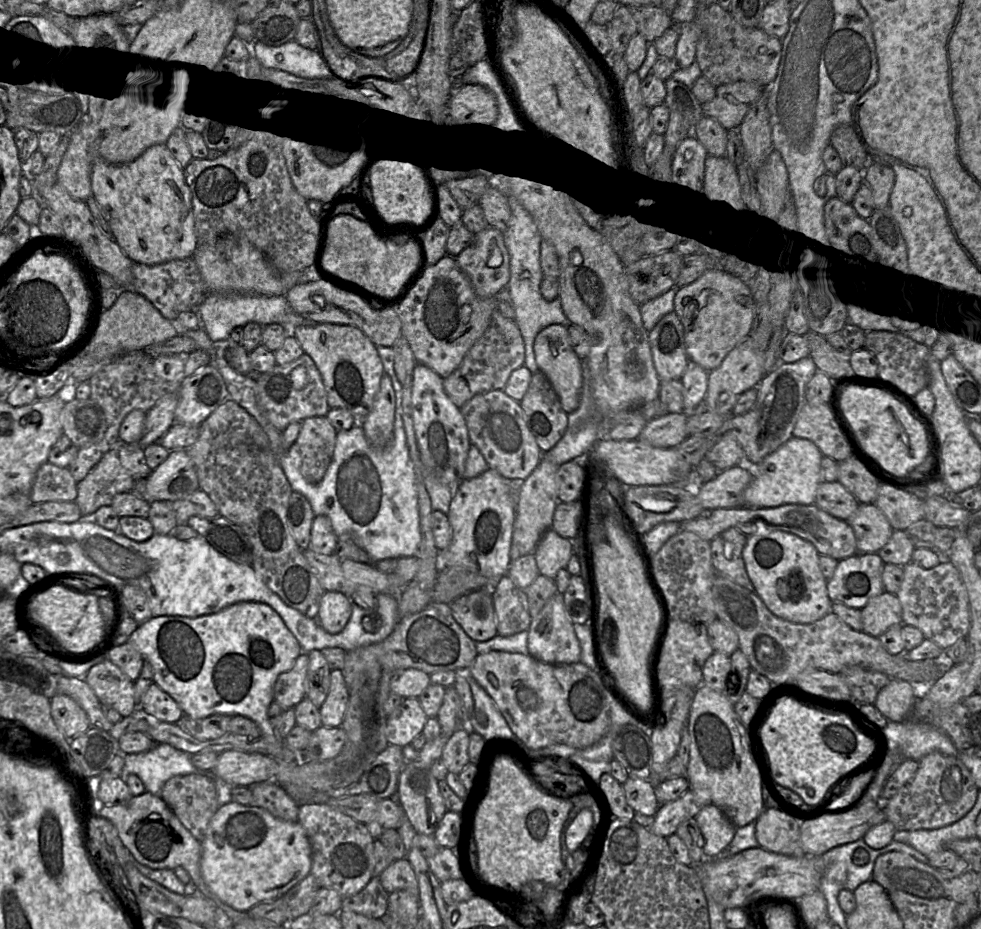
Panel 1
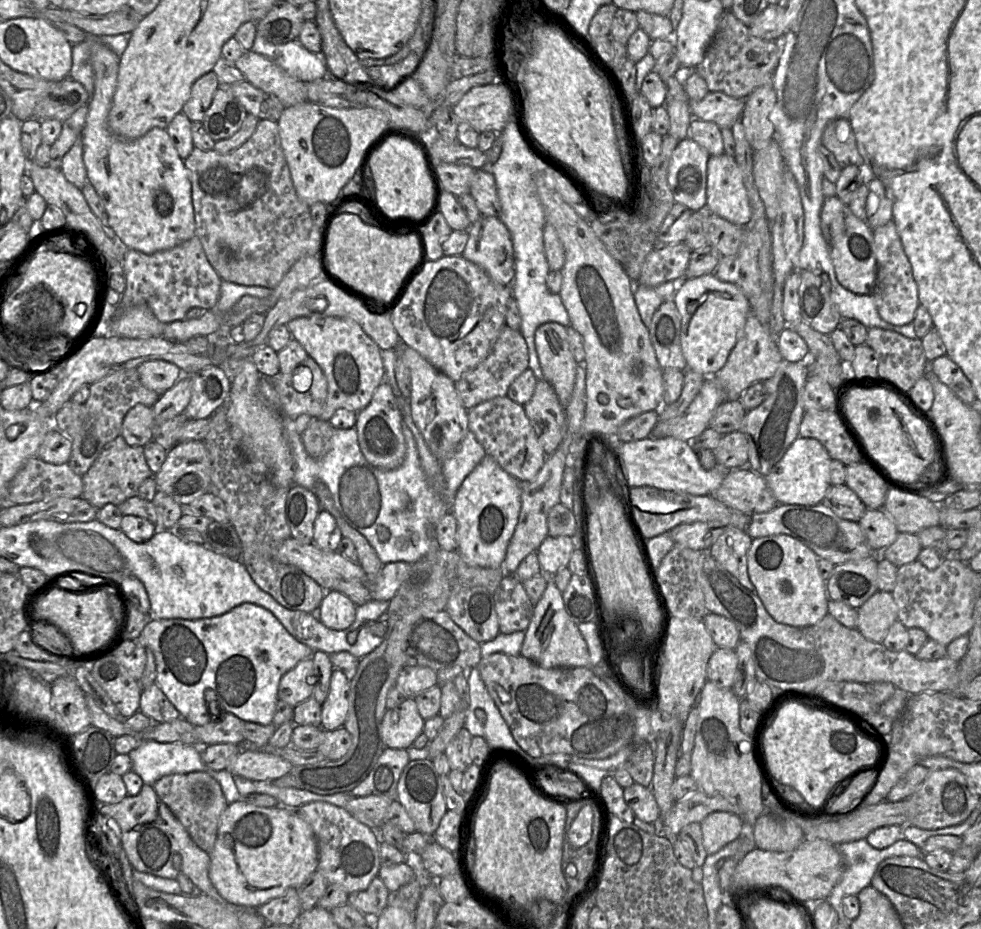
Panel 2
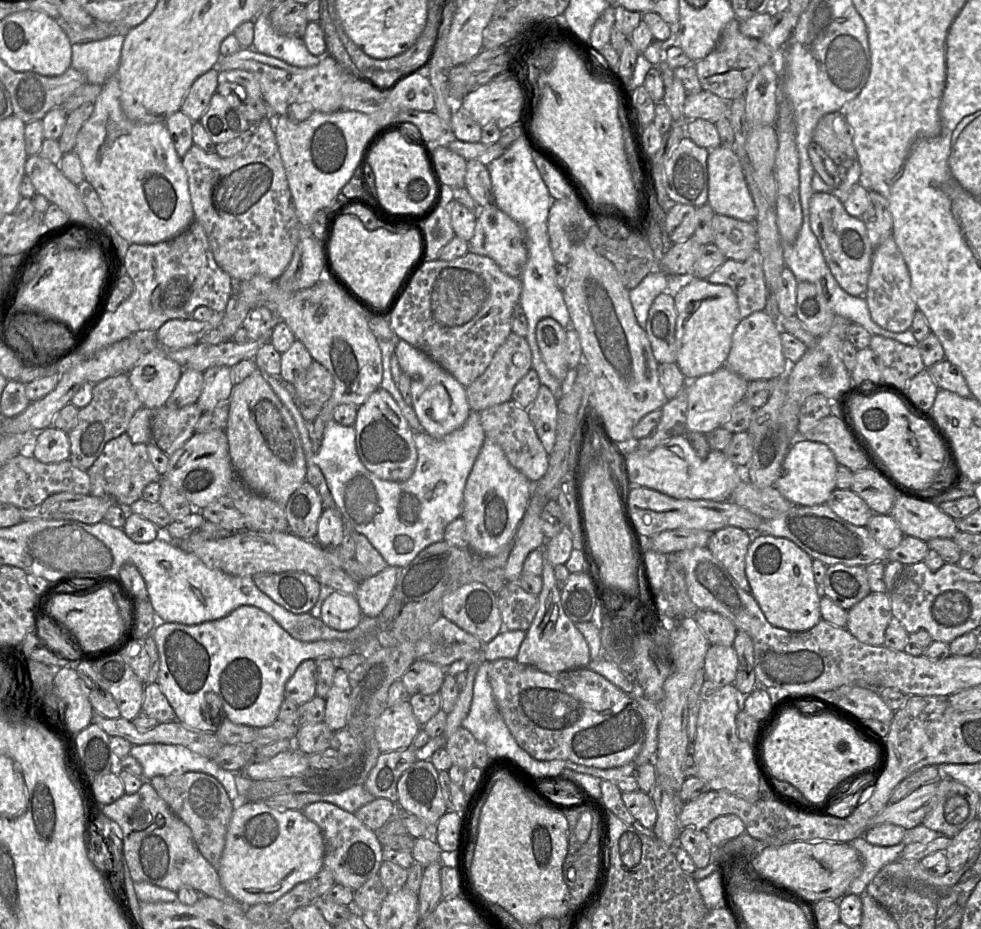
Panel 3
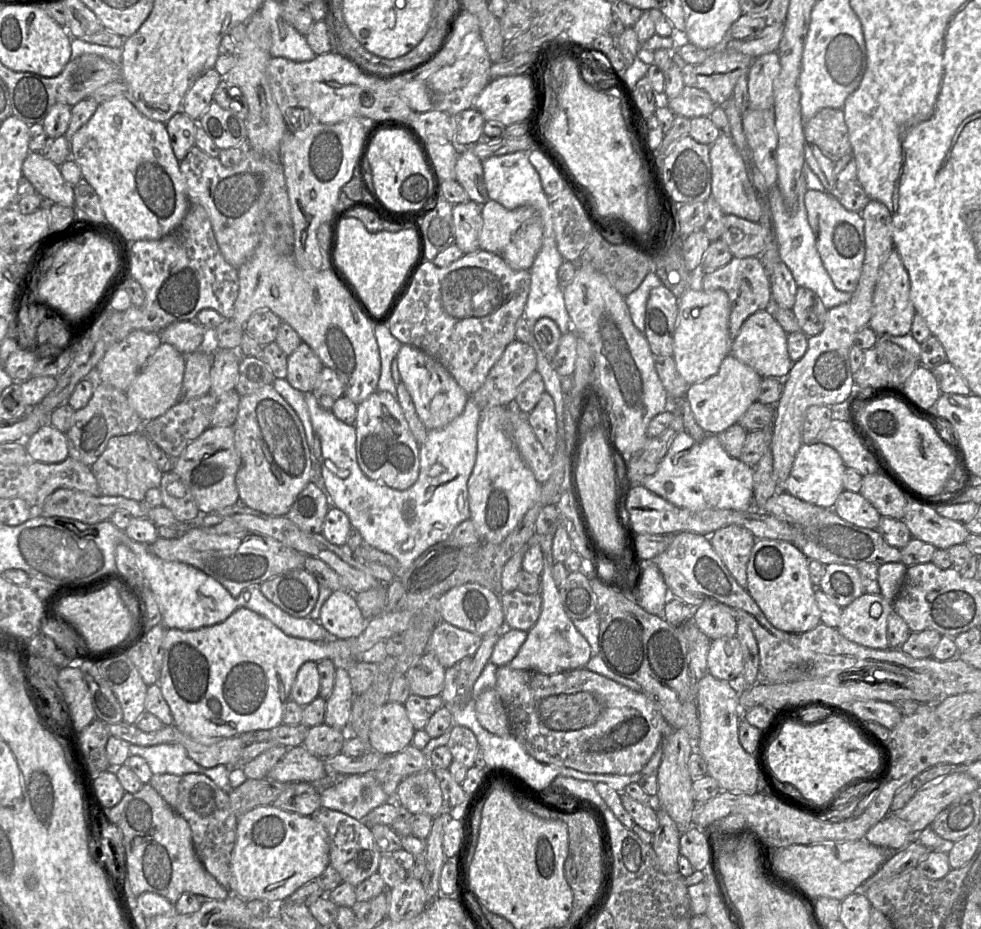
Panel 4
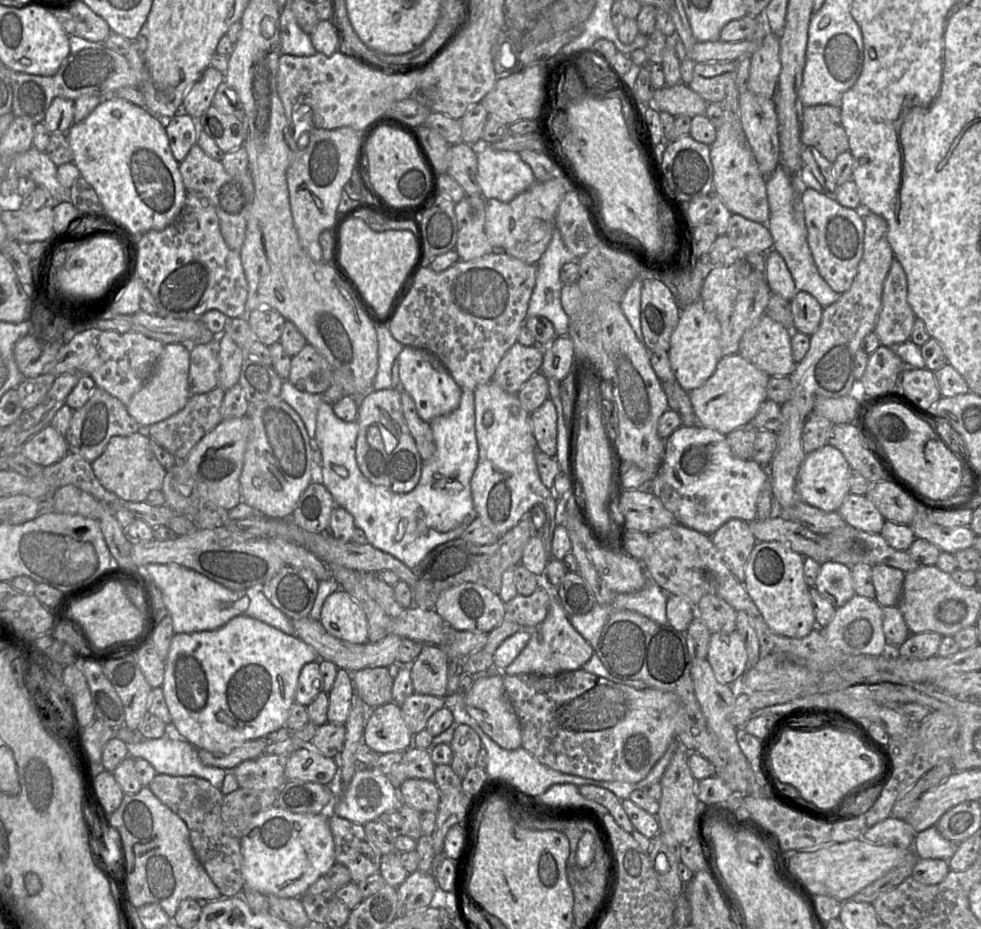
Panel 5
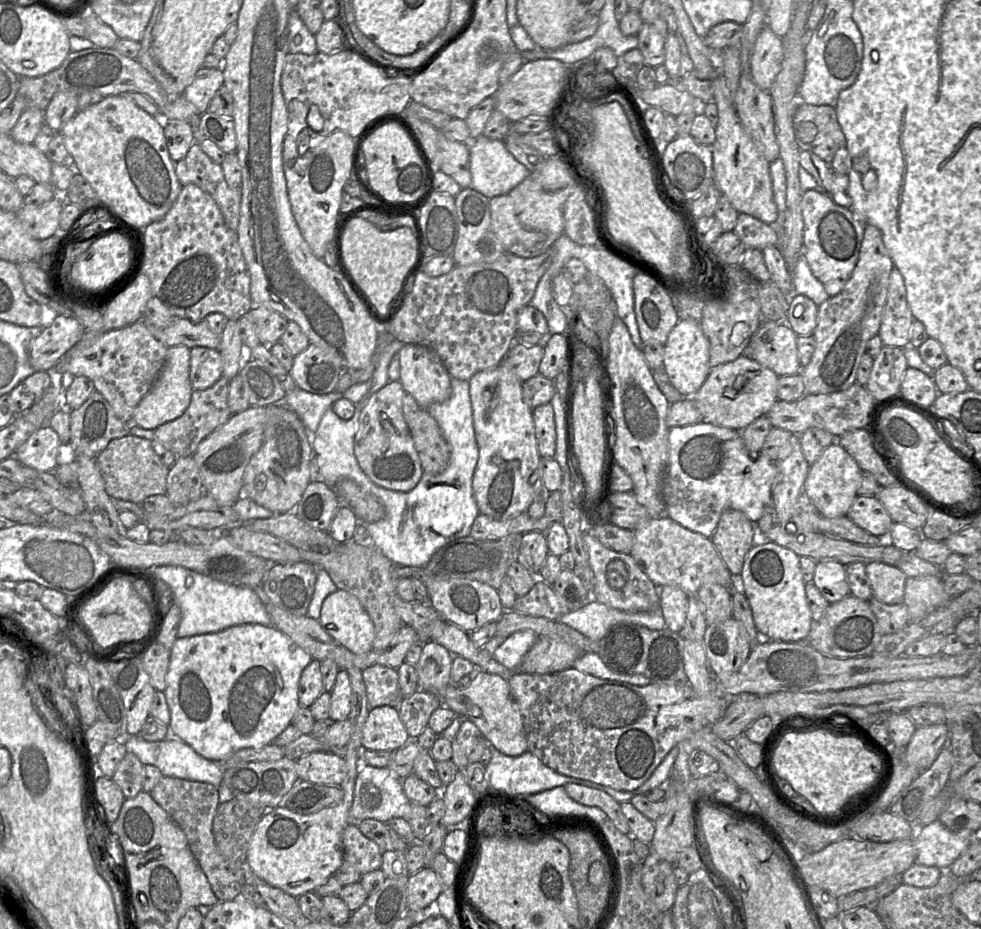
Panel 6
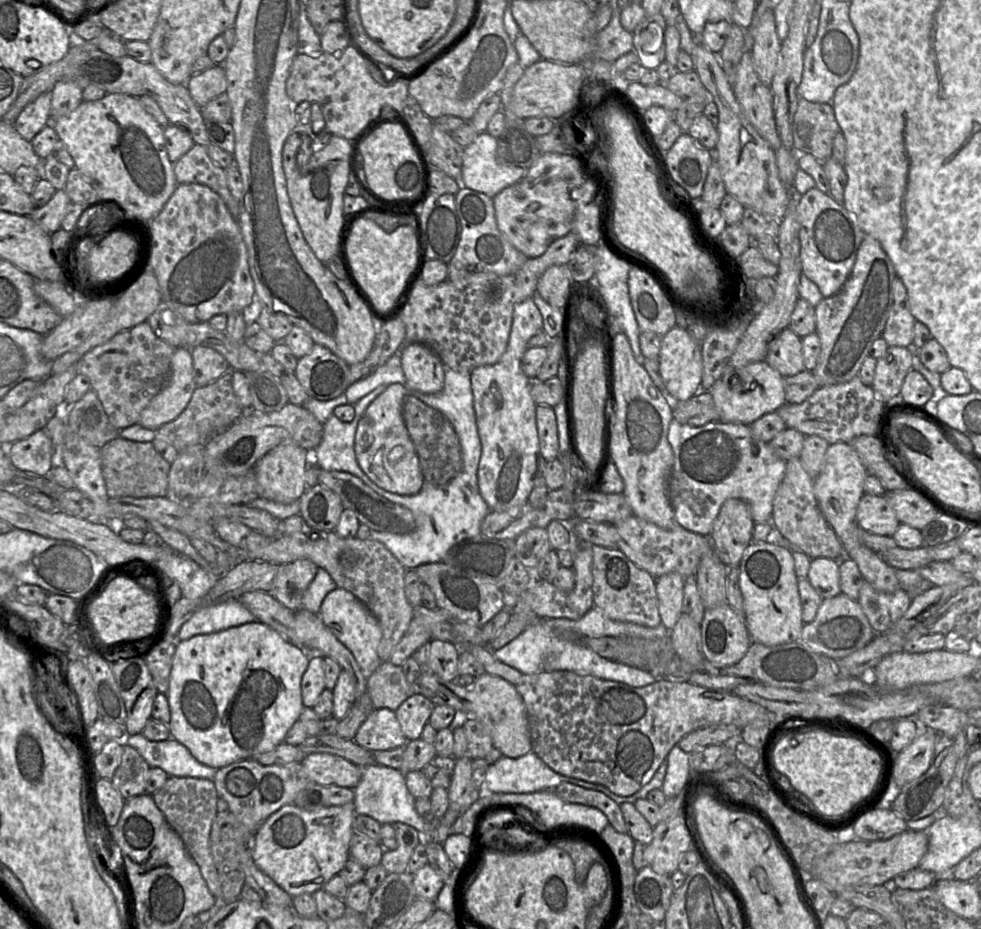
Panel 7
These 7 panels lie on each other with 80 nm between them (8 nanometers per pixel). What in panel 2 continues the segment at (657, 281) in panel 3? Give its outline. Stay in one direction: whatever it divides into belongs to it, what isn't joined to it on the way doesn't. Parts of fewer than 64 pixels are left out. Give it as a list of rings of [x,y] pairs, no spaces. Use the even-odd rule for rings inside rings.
[[[672,281],[656,287],[636,284],[633,295],[641,320],[645,327],[649,328],[653,314],[659,306],[667,300],[673,300],[674,285]]]

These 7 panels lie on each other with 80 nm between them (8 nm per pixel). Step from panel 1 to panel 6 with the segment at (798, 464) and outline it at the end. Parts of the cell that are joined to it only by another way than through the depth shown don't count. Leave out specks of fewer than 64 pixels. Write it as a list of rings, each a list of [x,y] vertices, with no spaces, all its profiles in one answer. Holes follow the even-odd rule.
[[[834,441],[824,449],[819,458],[809,466],[804,488],[819,514],[828,519],[847,516],[861,485],[862,470],[855,459]]]

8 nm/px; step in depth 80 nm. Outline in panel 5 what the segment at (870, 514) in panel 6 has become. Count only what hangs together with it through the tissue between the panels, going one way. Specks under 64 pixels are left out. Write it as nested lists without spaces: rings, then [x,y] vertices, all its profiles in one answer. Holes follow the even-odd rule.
[[[849,493],[838,512],[847,524],[869,533],[881,533],[886,521],[866,495]]]

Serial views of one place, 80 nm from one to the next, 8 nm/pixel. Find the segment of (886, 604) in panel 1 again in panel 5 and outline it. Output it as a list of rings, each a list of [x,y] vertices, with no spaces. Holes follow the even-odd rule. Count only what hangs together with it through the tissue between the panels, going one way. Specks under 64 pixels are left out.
[[[855,594],[844,605],[836,608],[833,619],[822,628],[828,644],[849,655],[880,656],[889,652],[888,642],[883,632],[882,606],[874,599]]]

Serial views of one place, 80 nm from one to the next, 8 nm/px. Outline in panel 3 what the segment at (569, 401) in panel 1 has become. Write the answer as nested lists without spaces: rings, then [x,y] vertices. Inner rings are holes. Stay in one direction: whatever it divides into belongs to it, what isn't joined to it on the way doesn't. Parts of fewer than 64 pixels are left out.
[[[552,318],[541,319],[536,326],[536,341],[550,374],[562,383],[568,372],[566,330]]]

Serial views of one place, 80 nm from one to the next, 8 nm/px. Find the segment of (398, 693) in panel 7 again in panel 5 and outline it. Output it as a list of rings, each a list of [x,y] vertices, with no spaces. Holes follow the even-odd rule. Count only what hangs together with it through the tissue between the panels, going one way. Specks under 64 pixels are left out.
[[[395,666],[364,668],[353,672],[354,691],[368,708],[392,701]]]

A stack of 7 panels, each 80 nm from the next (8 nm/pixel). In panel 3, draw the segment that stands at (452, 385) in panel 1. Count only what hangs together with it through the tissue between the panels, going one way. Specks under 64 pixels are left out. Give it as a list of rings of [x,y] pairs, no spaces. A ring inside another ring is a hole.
[[[510,333],[498,348],[489,366],[470,386],[466,395],[471,411],[481,412],[492,406],[512,400],[515,385],[532,369],[531,349],[524,337]]]

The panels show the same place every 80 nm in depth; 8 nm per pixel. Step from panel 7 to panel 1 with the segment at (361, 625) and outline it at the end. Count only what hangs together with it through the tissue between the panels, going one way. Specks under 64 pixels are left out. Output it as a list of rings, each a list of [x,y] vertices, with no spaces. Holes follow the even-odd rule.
[[[326,591],[321,598],[317,614],[318,623],[330,634],[341,632],[352,614],[349,596],[336,591]]]

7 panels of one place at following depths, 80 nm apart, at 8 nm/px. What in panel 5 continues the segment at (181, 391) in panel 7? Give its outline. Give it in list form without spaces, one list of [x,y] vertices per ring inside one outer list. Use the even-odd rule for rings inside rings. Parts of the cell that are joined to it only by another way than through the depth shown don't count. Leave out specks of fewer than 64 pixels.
[[[183,343],[165,344],[152,375],[126,406],[128,413],[141,426],[149,427],[165,420],[187,404],[191,397],[188,382],[190,346],[191,344]]]

